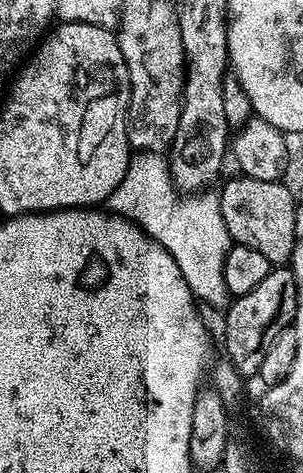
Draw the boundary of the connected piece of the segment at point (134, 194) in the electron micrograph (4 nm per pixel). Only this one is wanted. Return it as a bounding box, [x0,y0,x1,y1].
[107,151,231,311]

